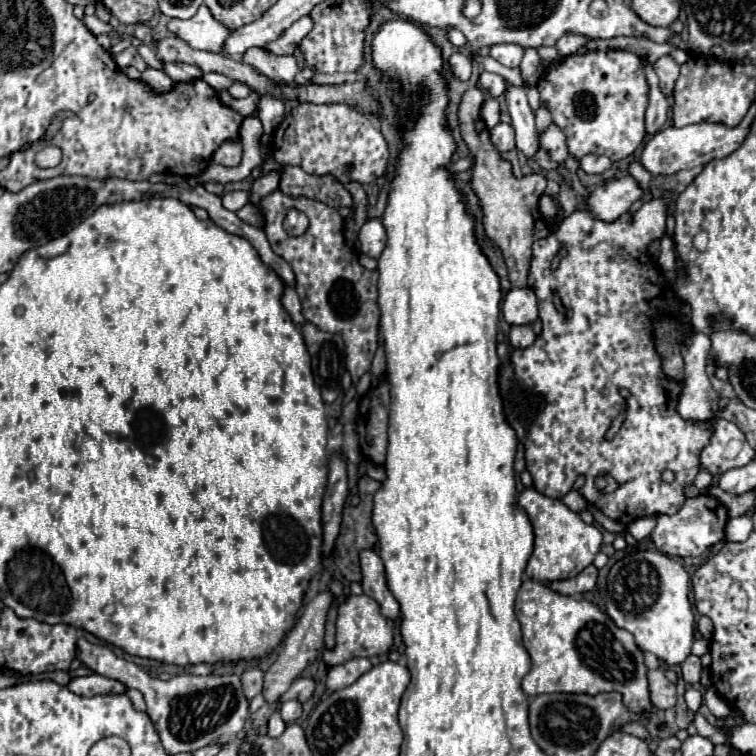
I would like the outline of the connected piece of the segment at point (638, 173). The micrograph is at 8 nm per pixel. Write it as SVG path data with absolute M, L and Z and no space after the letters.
M633 161L631 165L629 165L629 173L635 177L635 181L641 185L641 189L643 189L643 193L645 195L649 195L649 181L651 181L651 177L653 175L649 175L637 161Z

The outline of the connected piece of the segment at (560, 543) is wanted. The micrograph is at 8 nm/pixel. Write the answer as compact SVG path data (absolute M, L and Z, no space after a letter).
M525 489L517 501L527 511L535 533L535 549L525 569L525 573L531 579L541 583L573 579L587 565L593 563L593 557L599 553L601 539L603 539L597 527L583 523L581 517L569 507L565 507L559 499L549 499L535 489Z

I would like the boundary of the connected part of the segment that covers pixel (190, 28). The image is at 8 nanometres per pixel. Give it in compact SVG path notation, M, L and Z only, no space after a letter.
M201 5L197 15L187 21L171 19L167 23L167 29L175 33L179 39L183 39L187 45L191 45L193 49L203 49L203 51L213 51L213 53L221 51L221 43L231 33L227 27L221 27L221 23L217 23L211 17L205 5Z

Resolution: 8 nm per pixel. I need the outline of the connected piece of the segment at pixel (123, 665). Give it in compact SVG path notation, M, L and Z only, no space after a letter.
M87 639L77 641L77 657L83 665L95 673L115 679L127 687L135 687L147 701L147 713L161 737L161 743L169 755L187 751L193 753L209 743L225 743L235 739L249 717L249 699L243 693L241 679L235 673L227 675L175 675L169 681L149 677L138 665L119 659L103 645L91 645Z

